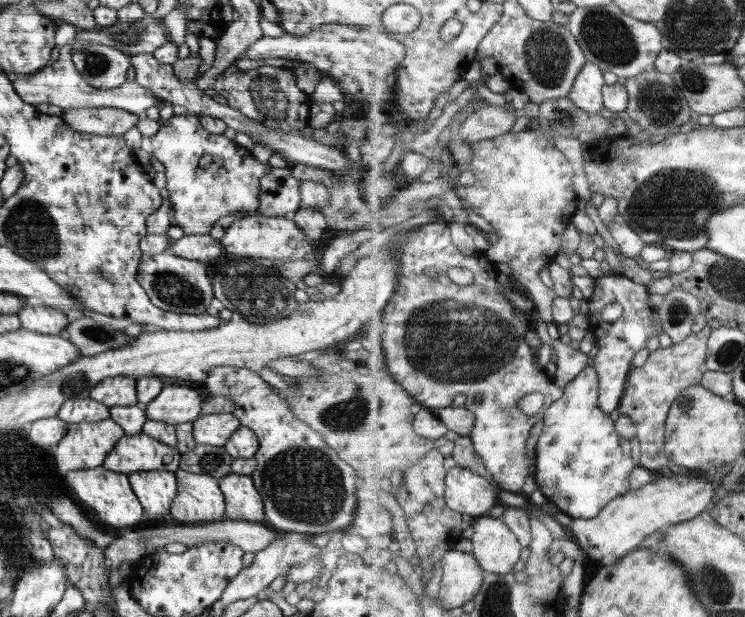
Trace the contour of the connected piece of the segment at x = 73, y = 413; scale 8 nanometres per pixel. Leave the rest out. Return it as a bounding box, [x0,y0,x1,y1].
[57,398,110,424]

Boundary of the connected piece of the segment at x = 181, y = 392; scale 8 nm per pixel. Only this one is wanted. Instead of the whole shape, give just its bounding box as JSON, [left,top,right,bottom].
[145,386,202,426]

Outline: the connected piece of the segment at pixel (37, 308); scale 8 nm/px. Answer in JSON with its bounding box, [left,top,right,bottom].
[17,302,69,335]

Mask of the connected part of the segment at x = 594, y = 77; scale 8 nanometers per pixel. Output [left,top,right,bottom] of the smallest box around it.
[571,62,608,114]

